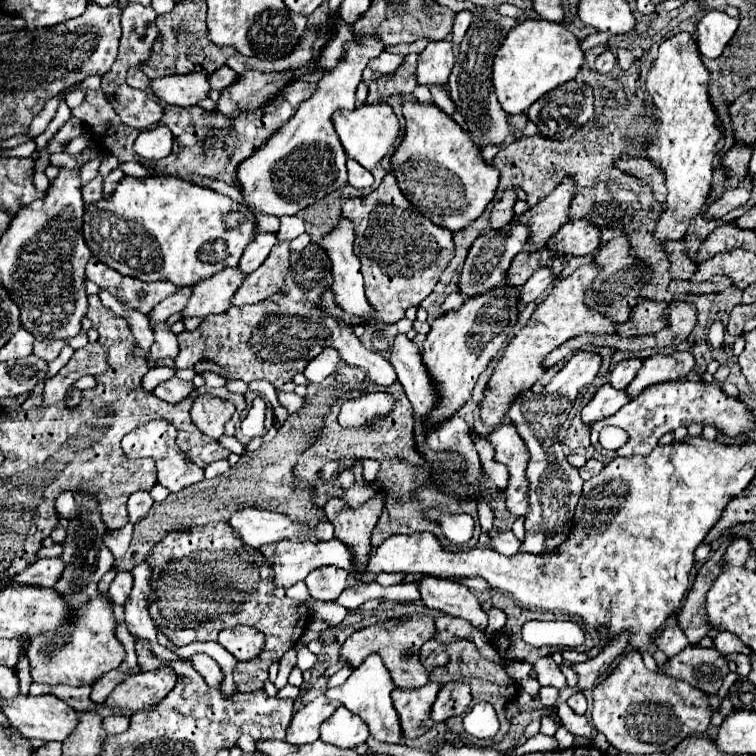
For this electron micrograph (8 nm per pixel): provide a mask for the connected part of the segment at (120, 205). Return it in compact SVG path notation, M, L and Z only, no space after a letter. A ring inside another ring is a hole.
M124 176L110 196L102 196L98 202L84 206L84 240L90 252L106 266L118 270L124 276L132 276L144 282L168 280L180 286L194 286L204 278L212 278L224 268L238 266L244 248L256 238L256 218L244 206L238 206L228 196L216 194L210 188L196 186L178 176Z

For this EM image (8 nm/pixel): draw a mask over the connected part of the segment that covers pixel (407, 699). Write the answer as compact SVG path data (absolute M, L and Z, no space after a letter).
M428 682L420 690L394 690L392 692L394 708L400 714L404 738L422 736L434 726L430 718L430 710L432 710L438 690L440 690L438 682Z

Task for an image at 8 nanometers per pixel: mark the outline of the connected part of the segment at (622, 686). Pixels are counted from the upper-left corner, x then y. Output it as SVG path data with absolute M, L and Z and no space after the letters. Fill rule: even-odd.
M628 652L620 658L612 674L594 688L590 724L622 752L668 754L686 736L702 734L710 724L710 714L704 692L688 686L688 682L646 670L640 652Z

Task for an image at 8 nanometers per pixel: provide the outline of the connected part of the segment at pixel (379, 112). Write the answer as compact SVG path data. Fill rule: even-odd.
M364 104L352 112L342 110L334 114L332 122L334 122L334 128L340 136L340 142L346 154L352 156L356 162L360 162L366 170L374 170L380 164L380 160L392 152L394 142L402 130L398 116L394 114L394 110L388 104L370 104L370 106Z

